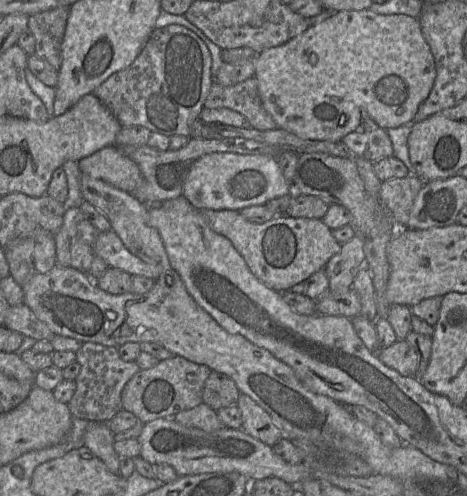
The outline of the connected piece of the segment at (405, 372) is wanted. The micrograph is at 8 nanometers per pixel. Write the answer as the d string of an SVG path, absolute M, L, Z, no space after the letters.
M405 339L397 340L391 346L380 349L376 355L386 366L402 376L417 376L418 356Z

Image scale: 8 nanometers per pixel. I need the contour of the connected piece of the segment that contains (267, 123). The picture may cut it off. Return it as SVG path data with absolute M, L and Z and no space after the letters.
M254 77L230 86L223 86L213 81L204 108L234 110L247 119L251 128L260 131L277 128L275 121L262 105Z

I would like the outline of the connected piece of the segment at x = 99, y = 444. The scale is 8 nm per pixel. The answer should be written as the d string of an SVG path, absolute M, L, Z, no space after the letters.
M90 421L86 427L83 445L92 451L113 474L120 474L120 457L114 450L115 434L108 423Z

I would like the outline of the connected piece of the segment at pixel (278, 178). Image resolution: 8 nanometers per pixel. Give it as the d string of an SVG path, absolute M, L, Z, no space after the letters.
M216 152L201 156L190 166L183 184L182 197L199 210L235 210L253 205L264 206L269 200L293 193L292 182L288 182L279 167L277 158L266 154L237 154Z

